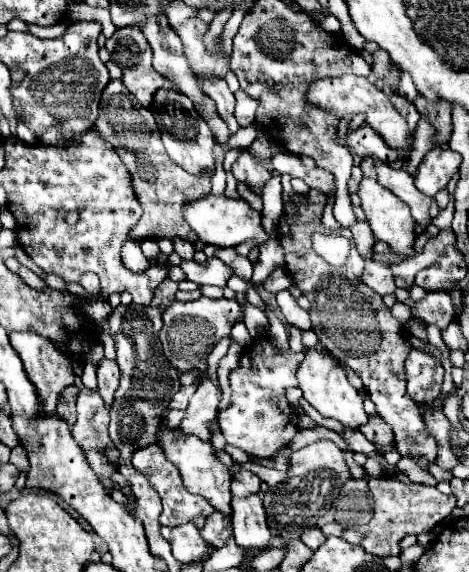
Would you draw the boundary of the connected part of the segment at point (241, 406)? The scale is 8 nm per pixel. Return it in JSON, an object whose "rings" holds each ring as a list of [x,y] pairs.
{"rings":[[[258,340],[252,348],[246,348],[242,354],[242,366],[230,372],[232,402],[226,410],[220,410],[220,428],[228,444],[238,446],[244,452],[250,452],[258,458],[270,458],[280,448],[284,448],[294,434],[296,414],[288,406],[282,392],[286,388],[298,386],[296,370],[304,358],[300,352],[278,352],[270,342]]]}

